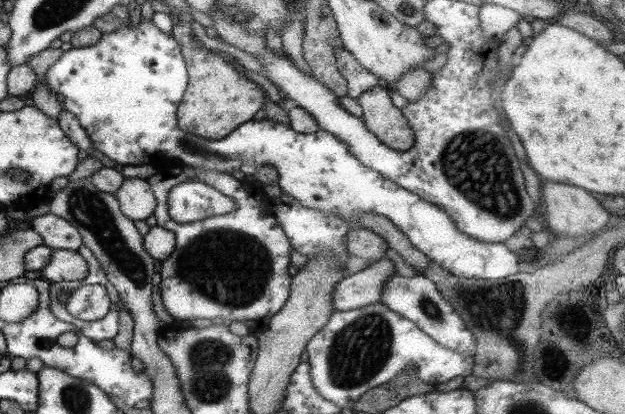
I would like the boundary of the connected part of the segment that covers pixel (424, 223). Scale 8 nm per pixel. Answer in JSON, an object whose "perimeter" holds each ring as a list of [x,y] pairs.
{"perimeter":[[[141,19],[139,25],[135,27],[127,26],[129,21],[111,33],[102,34],[99,42],[93,46],[72,47],[63,51],[59,60],[49,66],[46,72],[48,89],[52,93],[63,96],[61,107],[77,118],[81,128],[87,133],[92,148],[99,150],[109,160],[123,166],[136,166],[166,158],[178,165],[195,170],[213,170],[226,174],[235,170],[249,176],[254,176],[255,171],[261,169],[263,164],[269,164],[277,171],[278,184],[282,192],[297,201],[299,205],[338,216],[349,224],[354,223],[356,213],[380,214],[405,235],[413,248],[453,276],[497,281],[499,278],[517,273],[517,260],[519,260],[517,252],[509,251],[502,243],[477,242],[461,234],[443,210],[439,210],[429,202],[423,202],[415,194],[381,178],[381,174],[377,174],[375,170],[367,169],[367,166],[363,166],[363,163],[353,156],[343,141],[326,130],[318,128],[311,134],[299,134],[291,130],[289,125],[263,118],[248,120],[234,128],[229,136],[219,140],[185,136],[177,128],[177,120],[175,120],[175,110],[181,102],[181,96],[187,84],[187,70],[183,64],[179,43],[175,42],[171,34],[162,33],[152,25],[151,21],[145,19]]]}

